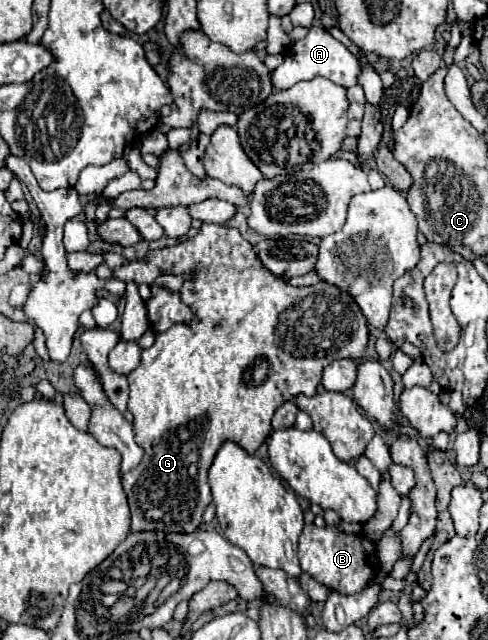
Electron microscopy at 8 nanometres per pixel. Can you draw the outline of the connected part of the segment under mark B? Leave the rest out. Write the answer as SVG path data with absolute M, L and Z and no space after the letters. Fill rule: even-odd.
M307 524L299 538L297 556L303 572L345 596L361 592L379 574L375 542L369 540L365 534L345 534L339 530L339 526L325 524L323 528L317 528L315 524Z

